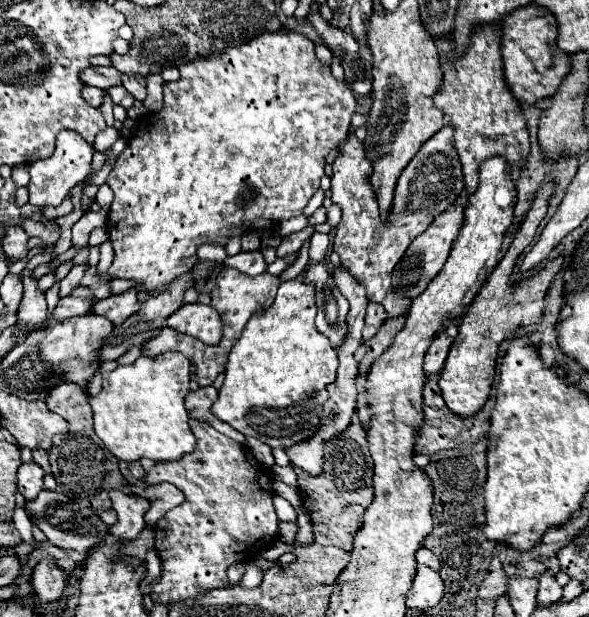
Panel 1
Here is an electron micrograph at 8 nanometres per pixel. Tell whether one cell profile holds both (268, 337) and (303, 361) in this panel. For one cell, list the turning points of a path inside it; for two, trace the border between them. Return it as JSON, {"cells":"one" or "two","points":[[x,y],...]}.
{"cells":"one","points":[[284,361]]}

